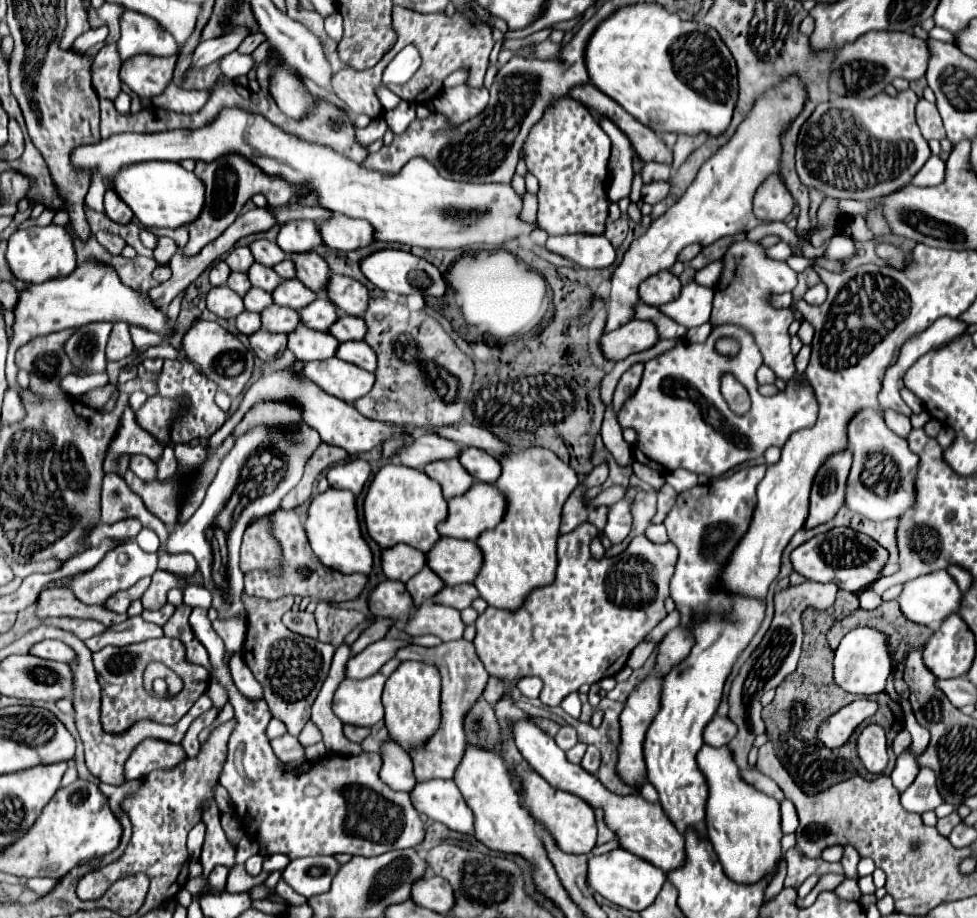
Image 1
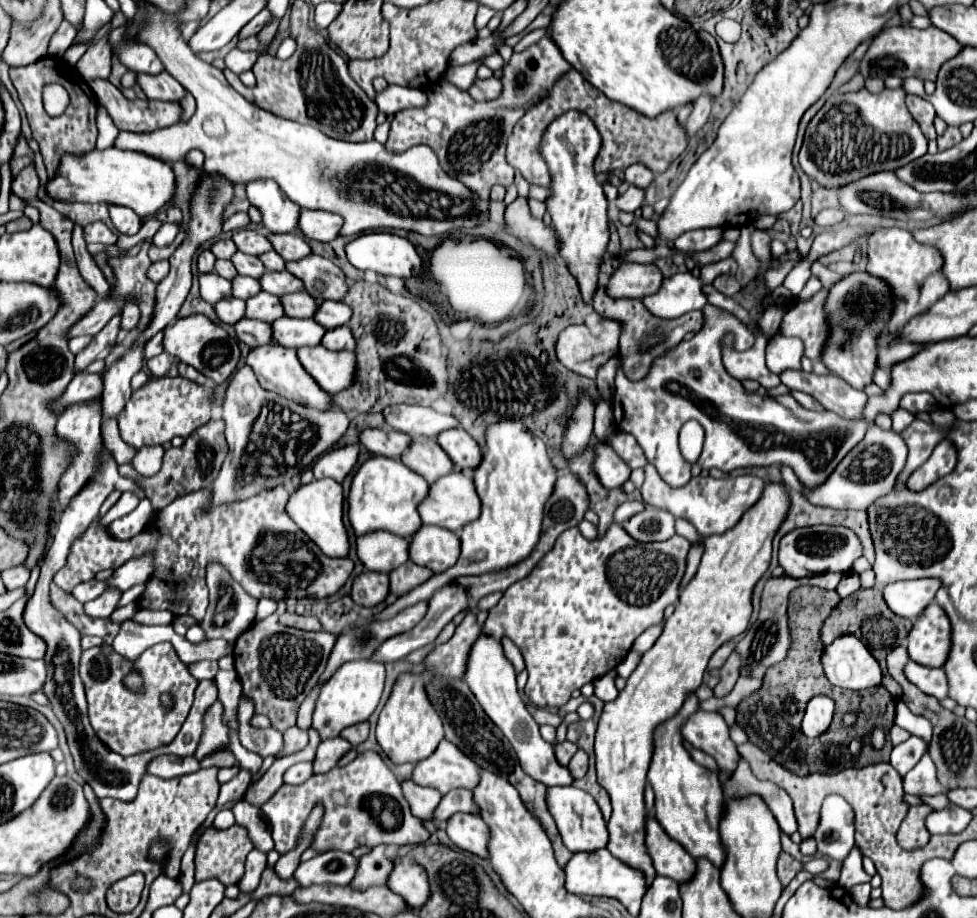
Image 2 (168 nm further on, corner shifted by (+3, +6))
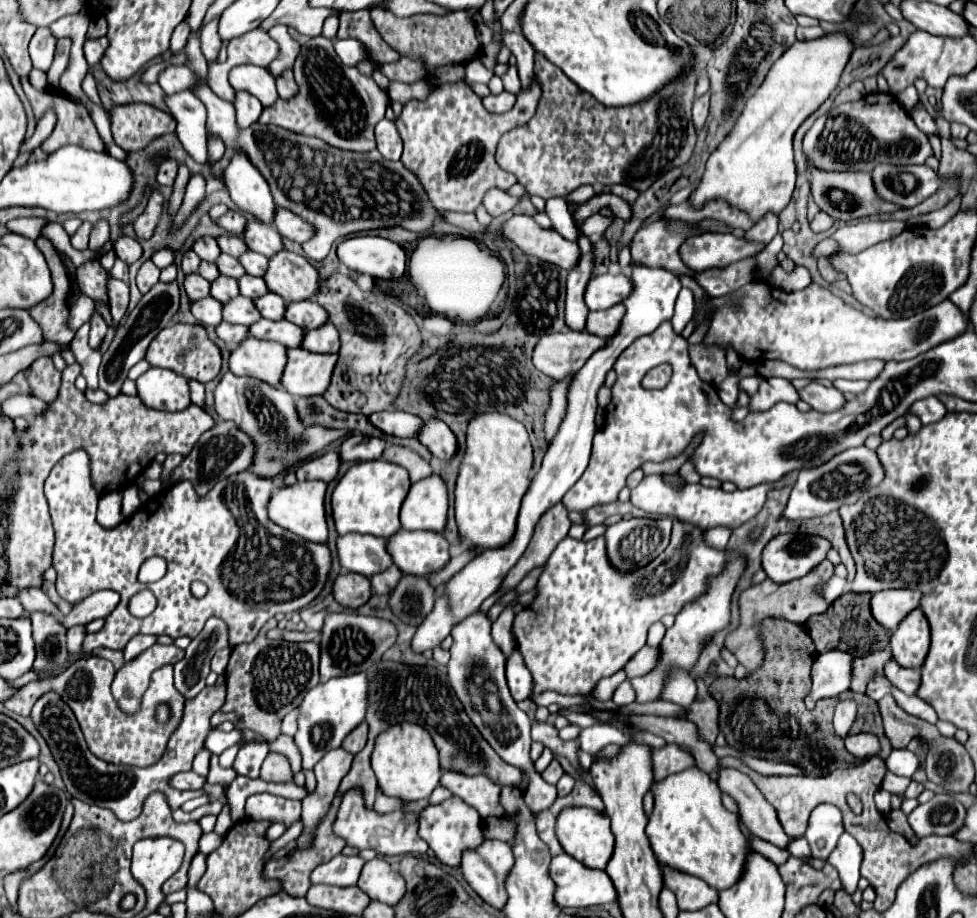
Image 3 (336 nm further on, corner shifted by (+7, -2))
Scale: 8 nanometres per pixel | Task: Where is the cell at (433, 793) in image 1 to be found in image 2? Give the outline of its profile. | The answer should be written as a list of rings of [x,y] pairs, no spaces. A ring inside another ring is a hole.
[[[454,813],[446,821],[446,833],[454,845],[478,857],[488,857],[488,825],[472,813]]]

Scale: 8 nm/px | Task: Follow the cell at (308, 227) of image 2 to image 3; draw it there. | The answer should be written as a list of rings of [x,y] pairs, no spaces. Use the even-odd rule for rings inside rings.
[[[276,207],[274,227],[278,229],[278,233],[282,237],[288,237],[296,243],[304,243],[312,237],[312,227],[308,227],[308,223],[304,223],[298,215],[294,215],[292,211],[282,209],[282,207]]]

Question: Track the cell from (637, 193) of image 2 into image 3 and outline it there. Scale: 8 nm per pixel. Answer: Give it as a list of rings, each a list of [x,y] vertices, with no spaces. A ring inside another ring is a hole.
[[[592,215],[592,217],[588,217],[588,219],[580,225],[580,231],[582,231],[586,237],[590,237],[590,235],[594,235],[594,233],[604,233],[604,229],[612,223],[612,219],[614,219],[614,217]]]

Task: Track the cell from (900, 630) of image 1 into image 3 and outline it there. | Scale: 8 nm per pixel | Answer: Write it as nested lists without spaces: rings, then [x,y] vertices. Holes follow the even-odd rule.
[[[844,593],[828,607],[826,613],[810,617],[806,621],[806,629],[808,629],[808,635],[812,637],[818,653],[826,653],[830,649],[840,649],[840,651],[864,657],[872,651],[886,649],[888,639],[890,639],[888,631],[884,627],[880,627],[880,623],[876,623],[876,619],[872,619],[868,593]]]

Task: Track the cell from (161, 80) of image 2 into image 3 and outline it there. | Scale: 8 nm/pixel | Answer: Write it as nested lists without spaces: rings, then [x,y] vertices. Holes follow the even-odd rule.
[[[180,91],[176,95],[168,95],[166,103],[170,107],[172,117],[176,119],[176,135],[182,147],[190,153],[190,157],[204,165],[206,163],[206,107],[192,91]]]

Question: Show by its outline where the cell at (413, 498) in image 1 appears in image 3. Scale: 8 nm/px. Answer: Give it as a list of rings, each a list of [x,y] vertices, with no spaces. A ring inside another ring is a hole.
[[[384,459],[354,463],[338,481],[332,493],[332,519],[338,535],[368,533],[384,539],[392,537],[396,531],[400,531],[398,511],[408,495],[408,487],[410,479],[404,467],[398,467]]]

